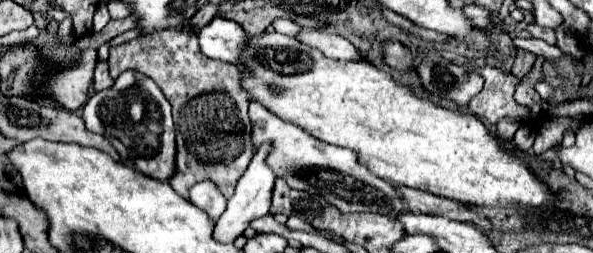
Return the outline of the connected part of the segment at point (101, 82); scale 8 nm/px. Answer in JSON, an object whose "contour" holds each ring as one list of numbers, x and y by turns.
{"contour":[[99,61,94,71,94,90,100,92,109,89,114,84,114,80,109,73,107,61]]}

